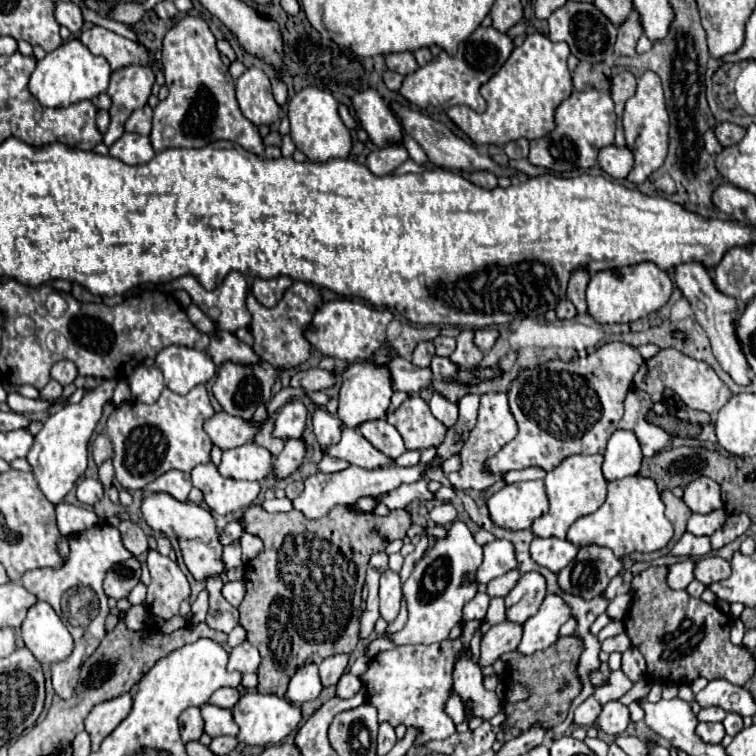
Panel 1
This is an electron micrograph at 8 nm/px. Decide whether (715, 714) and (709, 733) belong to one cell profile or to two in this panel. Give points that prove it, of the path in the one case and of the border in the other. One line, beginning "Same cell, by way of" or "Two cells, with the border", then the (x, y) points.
Two cells, with the border (698, 722), (722, 722)

